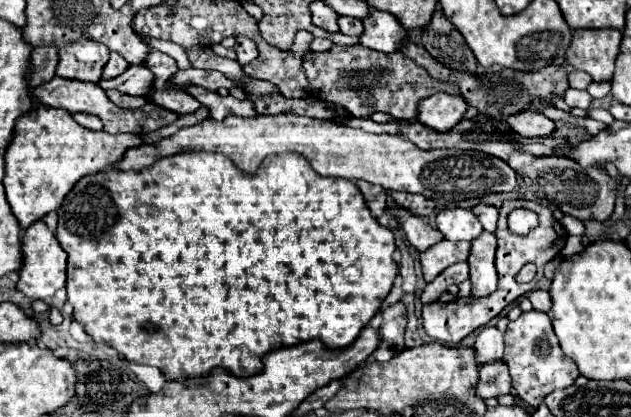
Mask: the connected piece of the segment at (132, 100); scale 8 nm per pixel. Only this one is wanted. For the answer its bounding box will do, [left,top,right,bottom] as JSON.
[107,91,147,109]

